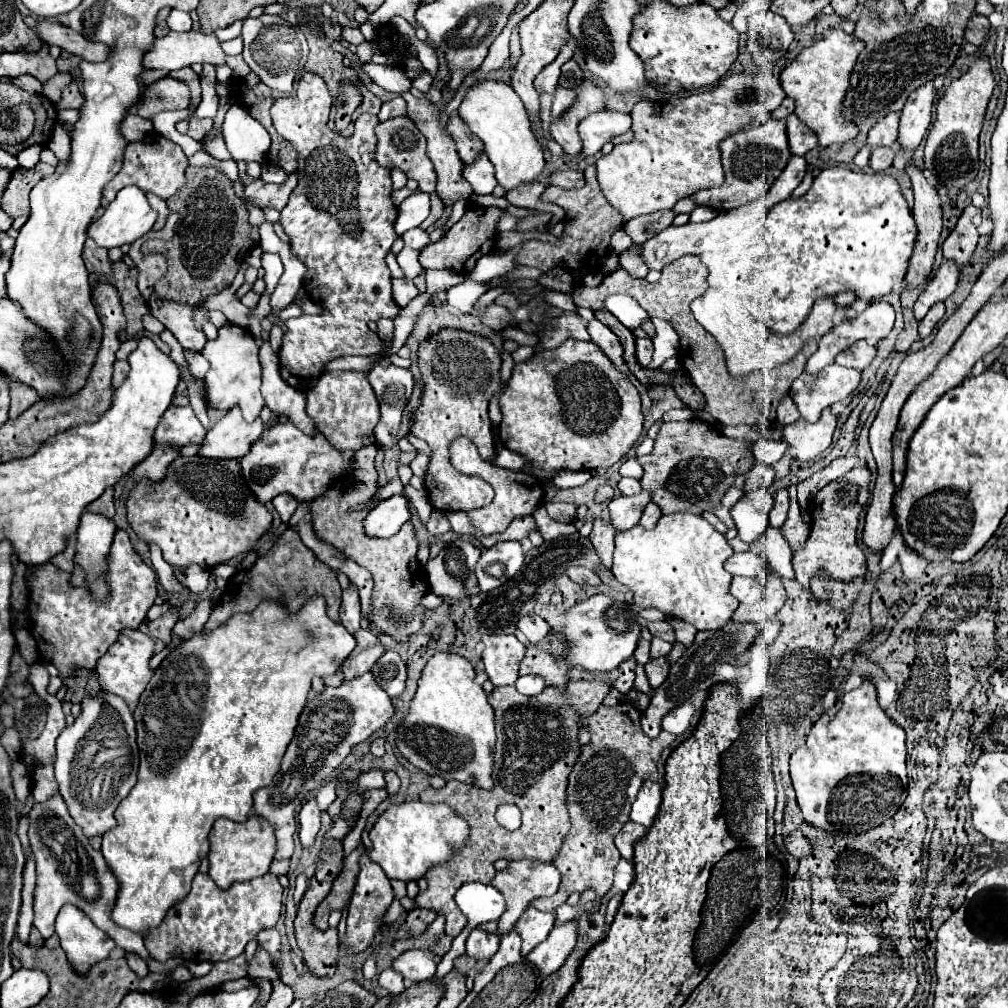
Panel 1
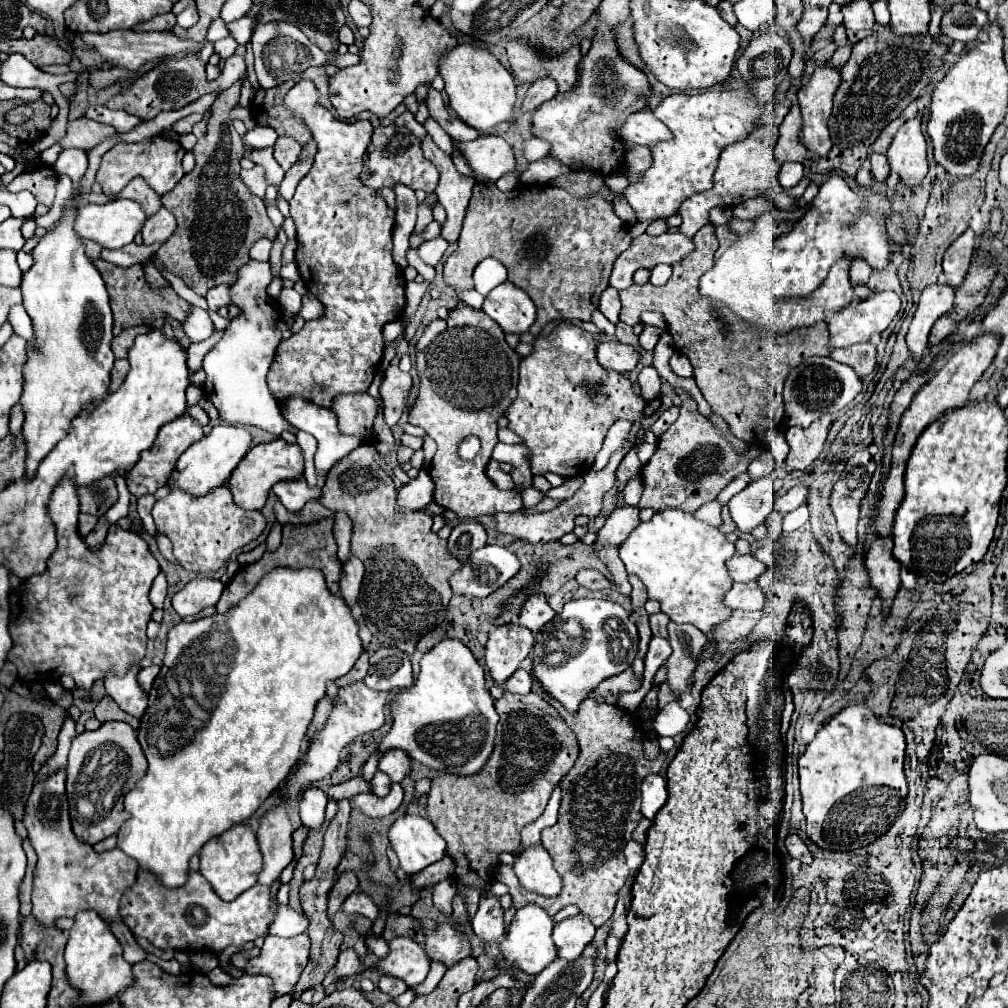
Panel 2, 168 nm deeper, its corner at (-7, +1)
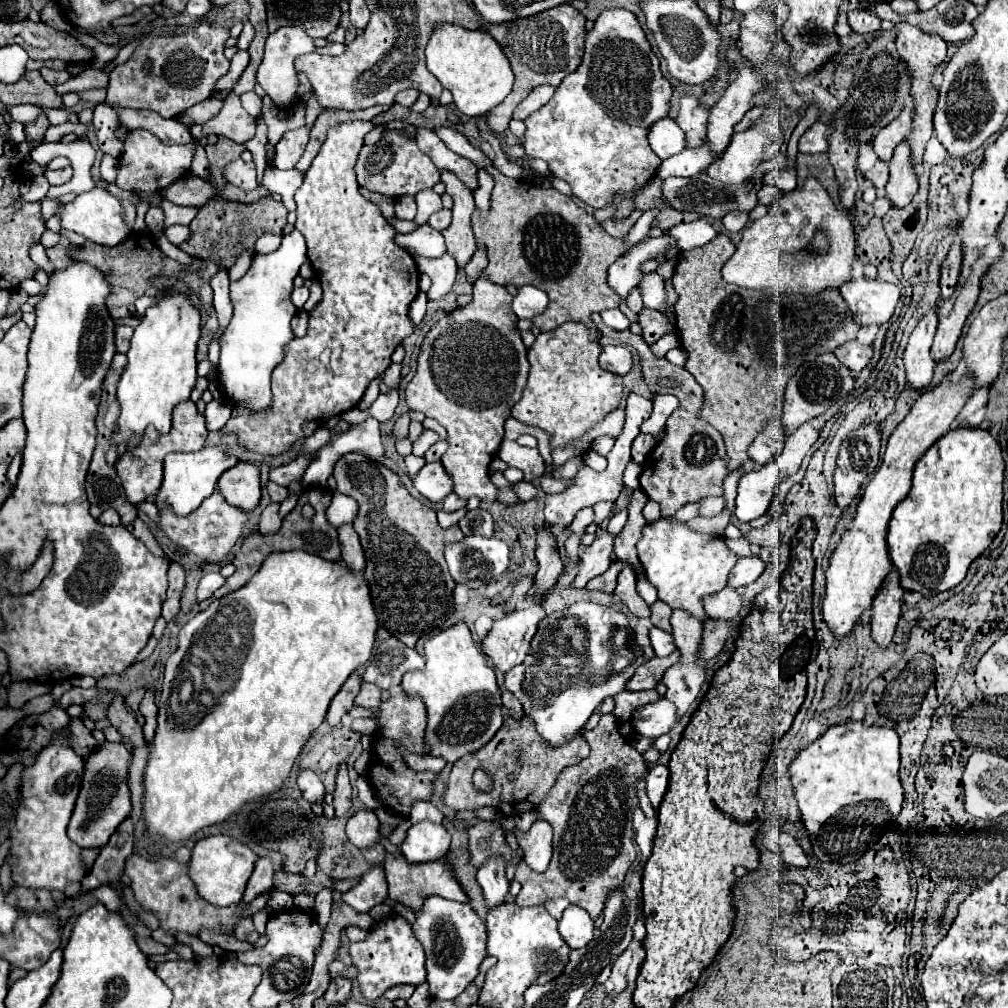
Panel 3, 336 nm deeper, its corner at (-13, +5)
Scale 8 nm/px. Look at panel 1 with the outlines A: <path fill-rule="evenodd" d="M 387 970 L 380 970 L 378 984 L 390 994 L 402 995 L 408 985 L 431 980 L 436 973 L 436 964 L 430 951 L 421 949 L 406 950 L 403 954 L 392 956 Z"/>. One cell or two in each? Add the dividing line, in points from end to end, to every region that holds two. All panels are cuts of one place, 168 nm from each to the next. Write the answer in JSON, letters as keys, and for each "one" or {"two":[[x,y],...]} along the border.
{"A":{"two":[[389,965],[400,974],[408,984]]}}

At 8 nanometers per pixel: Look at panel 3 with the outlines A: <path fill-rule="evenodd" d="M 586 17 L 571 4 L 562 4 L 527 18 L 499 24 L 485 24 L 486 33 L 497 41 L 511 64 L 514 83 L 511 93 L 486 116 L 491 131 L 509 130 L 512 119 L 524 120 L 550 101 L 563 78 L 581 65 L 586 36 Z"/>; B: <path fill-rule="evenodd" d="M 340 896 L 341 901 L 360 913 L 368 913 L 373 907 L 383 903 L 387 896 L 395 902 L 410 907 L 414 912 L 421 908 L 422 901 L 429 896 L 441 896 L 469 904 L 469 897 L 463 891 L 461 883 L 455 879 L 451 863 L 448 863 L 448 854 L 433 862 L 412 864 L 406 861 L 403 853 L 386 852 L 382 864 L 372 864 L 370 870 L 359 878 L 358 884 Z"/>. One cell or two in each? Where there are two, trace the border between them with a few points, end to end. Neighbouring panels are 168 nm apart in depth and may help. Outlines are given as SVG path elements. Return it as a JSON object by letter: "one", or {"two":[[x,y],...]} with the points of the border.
{"A":{"two":[[555,87],[550,84],[535,86],[514,107],[511,114],[512,118]]},"B":{"two":[[382,864],[385,880],[388,895]]}}

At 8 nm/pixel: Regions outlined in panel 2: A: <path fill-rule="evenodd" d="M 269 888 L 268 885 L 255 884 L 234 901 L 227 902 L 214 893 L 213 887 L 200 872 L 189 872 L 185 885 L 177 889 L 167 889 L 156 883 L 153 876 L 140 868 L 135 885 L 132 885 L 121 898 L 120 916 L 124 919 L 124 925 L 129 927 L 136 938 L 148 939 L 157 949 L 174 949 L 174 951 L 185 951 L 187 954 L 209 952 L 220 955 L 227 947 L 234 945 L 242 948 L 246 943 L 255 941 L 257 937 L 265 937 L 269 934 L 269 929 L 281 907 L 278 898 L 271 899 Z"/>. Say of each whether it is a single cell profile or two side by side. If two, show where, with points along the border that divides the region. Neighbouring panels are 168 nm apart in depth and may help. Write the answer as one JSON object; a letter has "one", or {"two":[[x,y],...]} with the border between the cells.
{"A":"one"}

